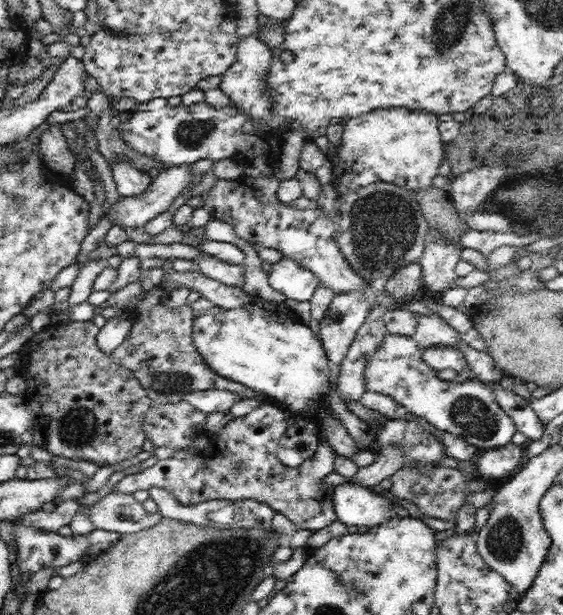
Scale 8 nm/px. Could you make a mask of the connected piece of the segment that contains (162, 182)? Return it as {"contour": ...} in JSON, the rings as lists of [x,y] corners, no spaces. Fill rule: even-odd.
{"contour":[[[172,166],[169,168],[163,168],[160,171],[154,173],[152,181],[148,184],[148,187],[137,196],[125,196],[119,195],[119,198],[109,205],[106,217],[113,225],[120,225],[121,227],[129,227],[132,230],[138,229],[142,231],[145,224],[151,219],[155,218],[161,212],[165,212],[171,202],[183,194],[183,190],[190,186],[192,181],[191,167],[190,166]]]}

